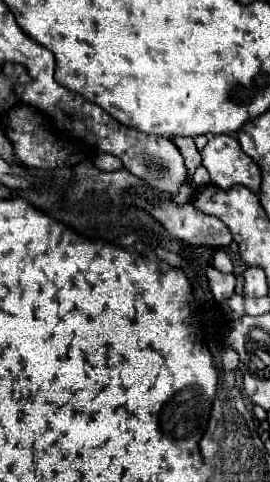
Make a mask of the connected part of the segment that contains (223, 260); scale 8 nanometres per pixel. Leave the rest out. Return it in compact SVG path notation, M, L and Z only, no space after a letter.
M213 247L213 266L219 271L233 272L233 264L228 254L226 254L221 248Z

